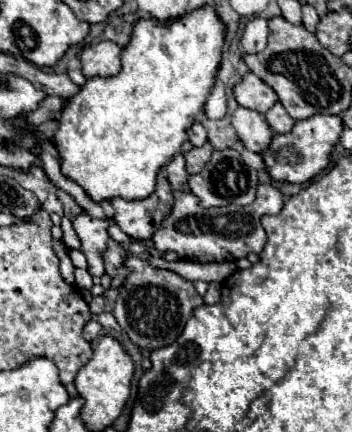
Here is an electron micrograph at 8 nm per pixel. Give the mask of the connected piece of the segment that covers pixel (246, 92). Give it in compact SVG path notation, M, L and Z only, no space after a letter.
M252 72L246 74L244 80L240 80L236 86L234 86L234 96L236 96L236 102L244 108L252 108L260 114L264 114L268 108L272 108L276 104L276 92L266 86L258 76L254 76Z

